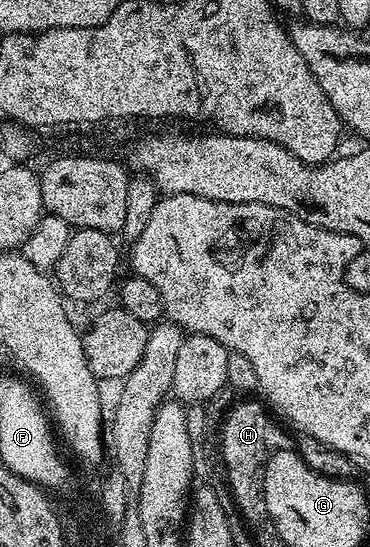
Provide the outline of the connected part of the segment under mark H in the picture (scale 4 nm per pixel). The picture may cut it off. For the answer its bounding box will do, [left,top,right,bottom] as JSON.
[220,402,285,524]

